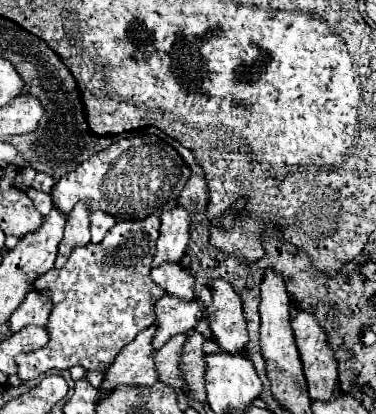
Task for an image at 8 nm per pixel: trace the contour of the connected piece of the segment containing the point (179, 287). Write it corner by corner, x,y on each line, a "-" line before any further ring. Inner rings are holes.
161,264
161,268
153,268
151,270
151,280
157,286
161,286
165,290
165,294
177,296
179,300
193,300
193,284
195,284
195,278
185,268
181,268
179,264

